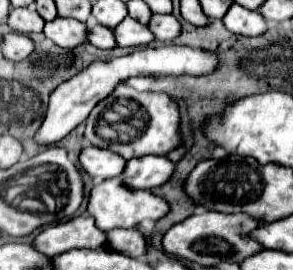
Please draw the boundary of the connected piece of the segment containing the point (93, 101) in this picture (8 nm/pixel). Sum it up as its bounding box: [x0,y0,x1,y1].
[35,45,219,145]

